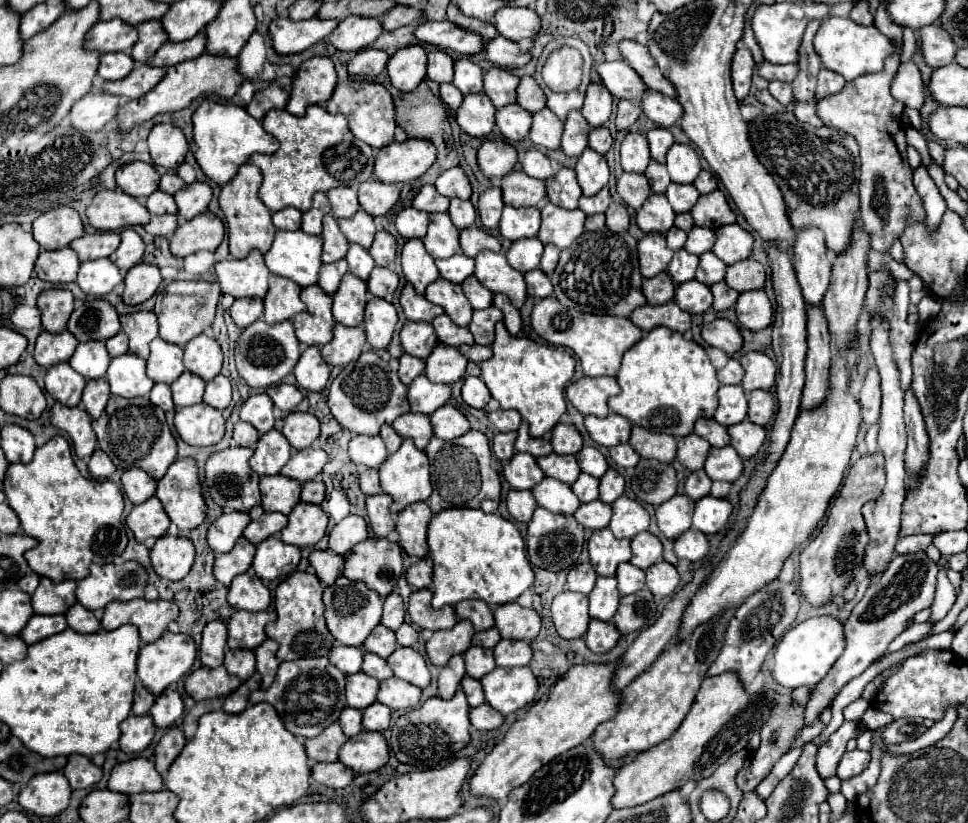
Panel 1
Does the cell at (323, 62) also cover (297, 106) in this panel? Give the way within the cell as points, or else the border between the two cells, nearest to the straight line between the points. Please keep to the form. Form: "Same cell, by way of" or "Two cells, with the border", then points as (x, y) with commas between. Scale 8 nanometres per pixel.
Same cell, by way of (311, 84)

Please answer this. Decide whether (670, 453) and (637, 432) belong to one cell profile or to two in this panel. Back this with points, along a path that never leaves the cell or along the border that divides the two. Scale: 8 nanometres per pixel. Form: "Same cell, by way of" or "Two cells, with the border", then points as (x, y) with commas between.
Same cell, by way of (656, 439)

